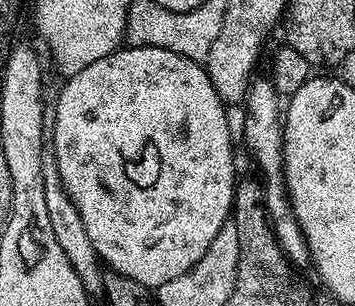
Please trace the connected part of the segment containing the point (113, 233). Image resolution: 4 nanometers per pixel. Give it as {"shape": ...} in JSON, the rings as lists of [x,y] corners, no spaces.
{"shape":[[[123,46],[117,52],[100,58],[100,62],[92,62],[92,66],[80,70],[80,74],[69,77],[63,84],[66,85],[63,86],[58,101],[54,106],[52,104],[52,151],[60,170],[62,188],[76,210],[80,210],[84,230],[88,230],[88,238],[92,238],[98,259],[113,271],[124,274],[151,290],[157,290],[164,282],[172,282],[172,278],[180,278],[180,274],[192,270],[196,262],[204,258],[208,246],[212,245],[212,240],[226,221],[231,219],[234,211],[234,140],[230,137],[230,120],[226,117],[228,108],[216,94],[216,88],[212,86],[205,67],[199,61],[184,58],[172,50]]]}

